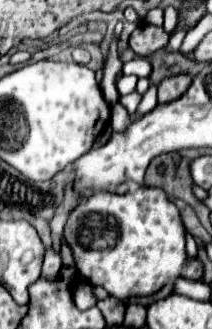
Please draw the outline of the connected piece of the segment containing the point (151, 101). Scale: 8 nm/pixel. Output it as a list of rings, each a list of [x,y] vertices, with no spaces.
[[[152,83],[145,94],[142,96],[142,100],[137,108],[139,115],[144,115],[146,112],[150,112],[157,105],[157,87]]]

